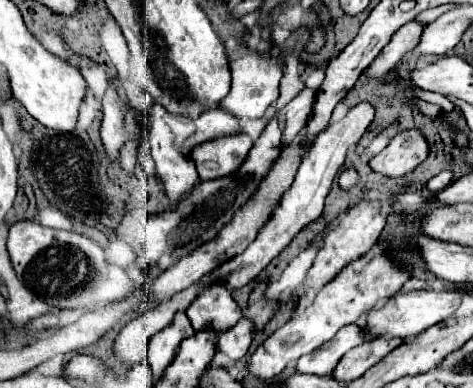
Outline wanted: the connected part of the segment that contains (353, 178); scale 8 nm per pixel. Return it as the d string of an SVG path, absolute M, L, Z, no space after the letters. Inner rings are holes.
M344 170L344 172L340 174L340 178L338 178L338 184L340 184L340 188L344 188L344 190L358 186L358 174L356 174L356 170Z

